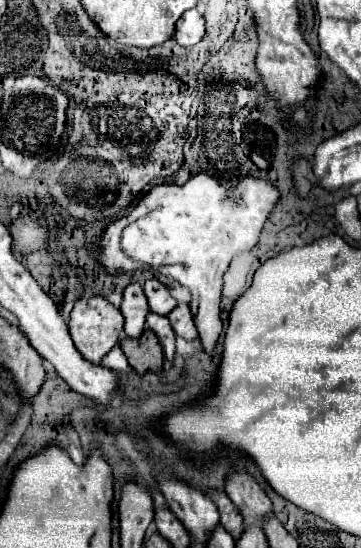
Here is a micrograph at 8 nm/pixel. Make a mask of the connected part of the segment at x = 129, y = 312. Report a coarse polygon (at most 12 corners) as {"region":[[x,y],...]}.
{"region":[[141,284],[123,292],[125,334],[141,336],[149,306]]}

